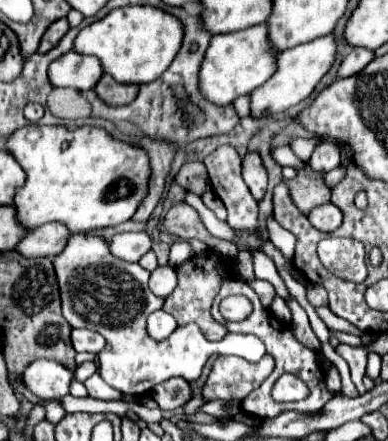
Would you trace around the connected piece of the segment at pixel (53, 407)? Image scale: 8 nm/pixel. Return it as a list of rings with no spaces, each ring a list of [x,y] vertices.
[[[35,399],[35,404],[41,404],[47,407],[47,421],[53,421],[53,425],[61,420],[61,411],[63,409],[61,409],[61,405],[57,400],[43,401],[41,399]]]

